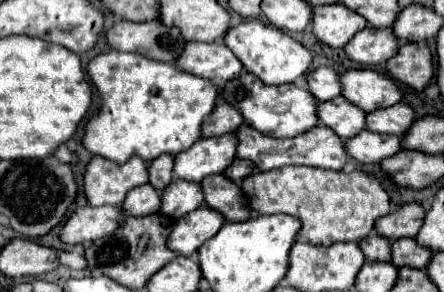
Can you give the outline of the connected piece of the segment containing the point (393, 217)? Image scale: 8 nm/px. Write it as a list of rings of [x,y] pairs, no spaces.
[[[407,203],[397,211],[381,217],[375,223],[375,229],[379,231],[379,235],[391,241],[397,241],[401,237],[417,237],[423,217],[425,217],[425,209],[419,203]]]

